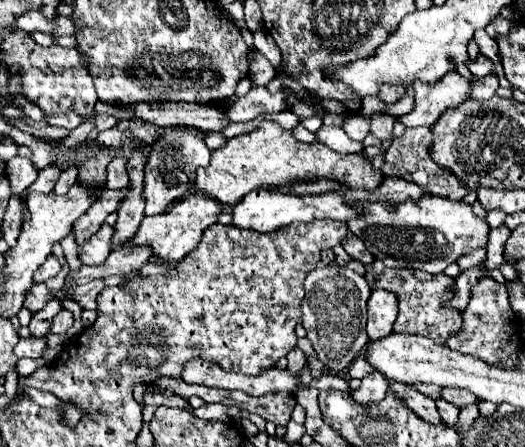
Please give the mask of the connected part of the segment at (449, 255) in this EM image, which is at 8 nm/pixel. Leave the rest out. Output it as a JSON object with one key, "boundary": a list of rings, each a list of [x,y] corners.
{"boundary":[[[427,195],[419,203],[407,201],[393,211],[383,203],[369,203],[367,209],[367,215],[347,221],[347,225],[365,241],[373,257],[385,263],[385,267],[411,267],[427,273],[441,273],[461,255],[475,249],[487,249],[489,223],[479,219],[463,199],[451,201],[447,197]]]}

